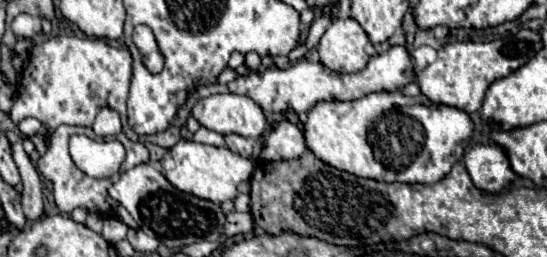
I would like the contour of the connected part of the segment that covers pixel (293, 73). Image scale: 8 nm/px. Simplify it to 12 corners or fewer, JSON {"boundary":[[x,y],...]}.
{"boundary":[[392,46],[354,74],[300,58],[248,72],[210,94],[252,98],[264,112],[310,112],[320,100],[394,92],[414,80]]}

